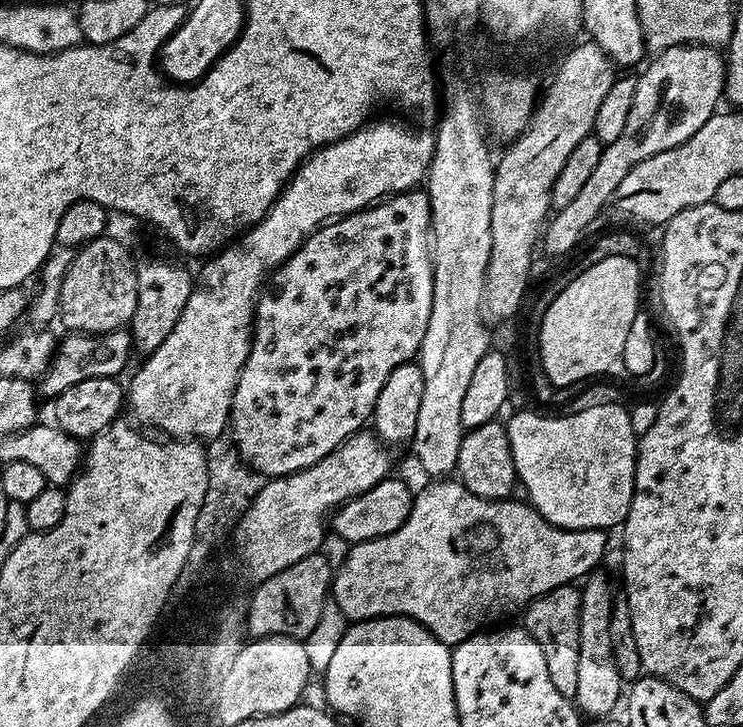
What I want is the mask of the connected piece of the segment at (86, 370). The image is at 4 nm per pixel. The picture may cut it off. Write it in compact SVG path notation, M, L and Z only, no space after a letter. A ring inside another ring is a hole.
M127 327L119 328L113 332L103 332L97 336L90 336L87 332L74 332L65 335L65 340L61 339L56 345L56 353L52 355L52 360L44 370L44 375L38 381L38 392L41 397L48 396L54 398L62 394L62 390L70 390L70 386L78 386L78 382L86 382L86 378L116 378L120 371L128 364L128 359L134 356L132 346L132 334Z

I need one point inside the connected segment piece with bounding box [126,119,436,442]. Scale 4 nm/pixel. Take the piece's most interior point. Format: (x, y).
(185, 389)

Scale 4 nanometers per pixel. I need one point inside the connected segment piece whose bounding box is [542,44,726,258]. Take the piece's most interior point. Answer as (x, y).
(677, 93)

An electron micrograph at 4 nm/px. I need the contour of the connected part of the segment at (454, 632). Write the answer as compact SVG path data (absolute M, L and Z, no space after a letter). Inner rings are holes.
M440 478L435 482L428 482L428 485L421 492L415 493L409 517L402 522L400 528L394 530L393 533L376 537L372 541L353 544L348 548L348 557L345 558L344 565L341 568L339 565L334 572L330 589L331 599L338 606L338 610L345 620L349 622L373 620L379 616L408 616L430 629L443 644L455 646L461 644L466 638L475 636L477 632L500 622L495 622L495 620L500 620L503 616L510 615L511 612L517 611L516 613L519 613L521 609L531 604L542 594L546 594L563 584L572 584L576 582L576 579L579 581L601 567L600 559L603 558L604 551L608 548L609 533L607 531L584 528L580 532L574 532L571 528L559 528L554 526L545 516L540 515L531 503L525 502L523 499L521 499L522 501L516 499L483 500L470 494L470 490L466 490L466 486L456 478Z

